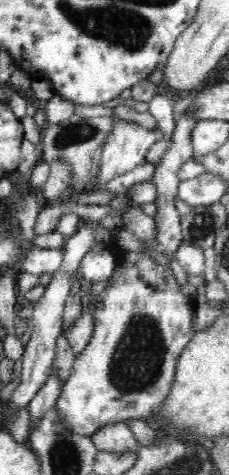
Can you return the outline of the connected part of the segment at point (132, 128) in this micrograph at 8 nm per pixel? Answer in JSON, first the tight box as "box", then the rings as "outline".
{"box":[98,115,165,190],"outline":[[[116,115],[112,117],[118,123],[114,124],[114,129],[110,131],[101,151],[98,190],[110,179],[144,164],[150,147],[165,137],[159,128],[156,131],[144,129],[138,123],[129,123]]]}

